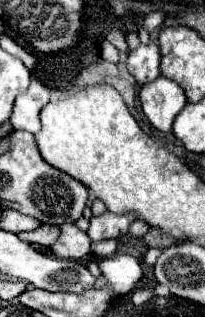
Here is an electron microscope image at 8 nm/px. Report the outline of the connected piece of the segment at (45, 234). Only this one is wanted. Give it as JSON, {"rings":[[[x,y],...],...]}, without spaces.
{"rings":[[[41,225],[35,231],[19,233],[21,241],[27,241],[31,245],[41,245],[41,247],[51,247],[57,237],[59,237],[59,227],[51,227],[51,225]]]}

